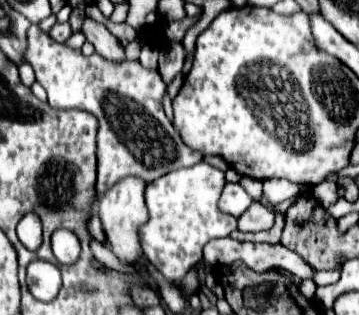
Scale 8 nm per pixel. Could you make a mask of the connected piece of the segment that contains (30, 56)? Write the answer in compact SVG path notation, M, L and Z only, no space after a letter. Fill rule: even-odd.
M36 25L28 31L28 51L26 61L32 65L36 73L36 81L46 89L48 93L48 105L54 109L82 109L92 113L98 123L98 179L96 179L96 201L108 191L116 181L136 175L144 183L152 183L158 177L180 169L180 167L192 167L202 159L202 153L188 149L184 141L180 139L178 131L172 127L168 117L162 109L164 99L164 79L158 71L144 69L138 61L108 61L102 59L98 53L84 55L80 49L72 49L68 45L52 41L44 31L40 31Z

